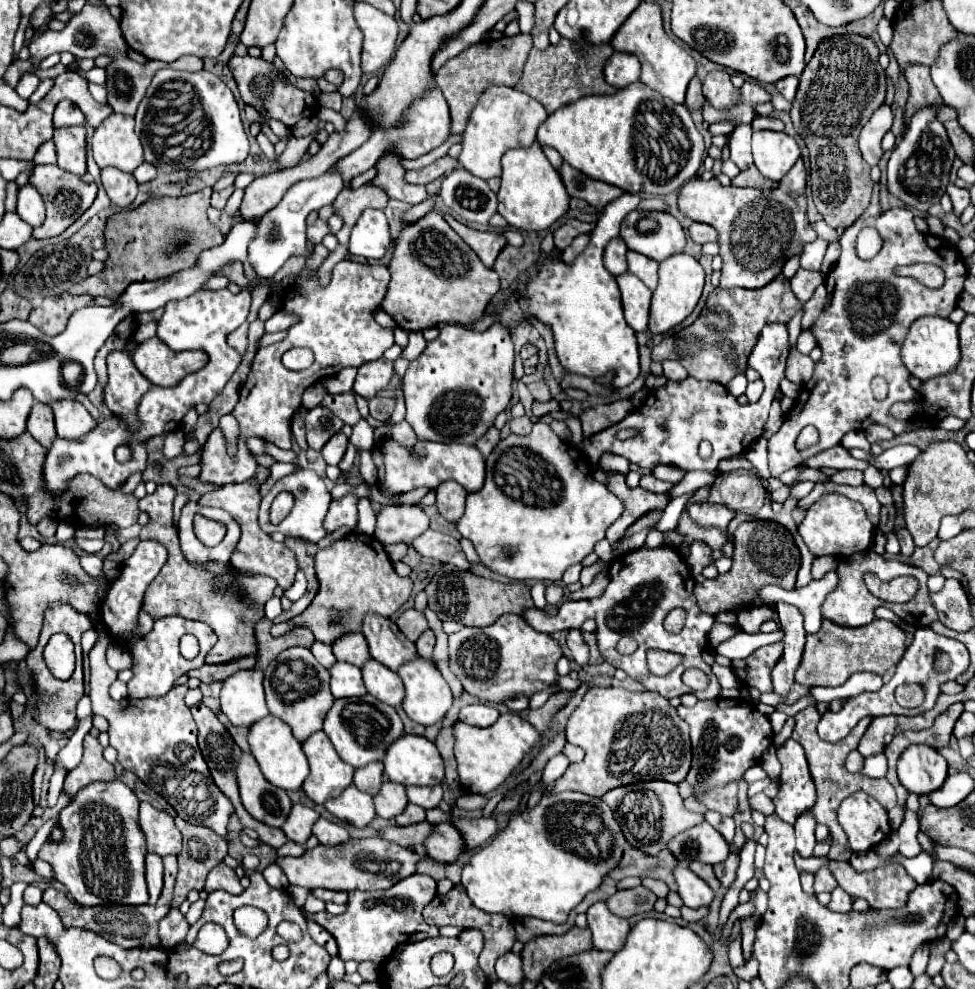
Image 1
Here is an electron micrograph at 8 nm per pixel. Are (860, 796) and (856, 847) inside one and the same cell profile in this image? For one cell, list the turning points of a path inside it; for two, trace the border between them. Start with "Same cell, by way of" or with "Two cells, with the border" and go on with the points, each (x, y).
Same cell, by way of (852, 830)

